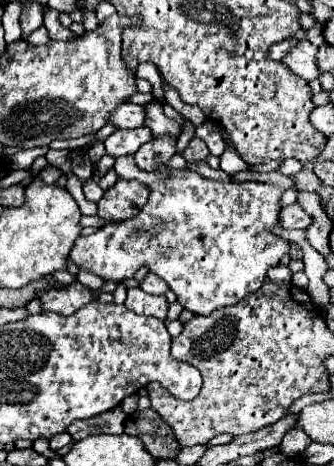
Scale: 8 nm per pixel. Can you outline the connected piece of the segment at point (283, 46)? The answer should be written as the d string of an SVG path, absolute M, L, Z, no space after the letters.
M294 38L278 42L268 50L268 57L275 61L281 61L281 58L283 58L295 44L297 44L297 41Z

